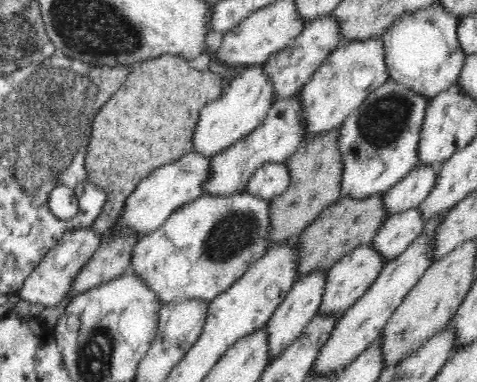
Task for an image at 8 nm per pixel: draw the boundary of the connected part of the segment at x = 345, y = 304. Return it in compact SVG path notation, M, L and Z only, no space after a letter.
M369 245L358 246L343 255L327 272L322 301L317 317L342 315L374 283L381 269L386 265L378 253Z

